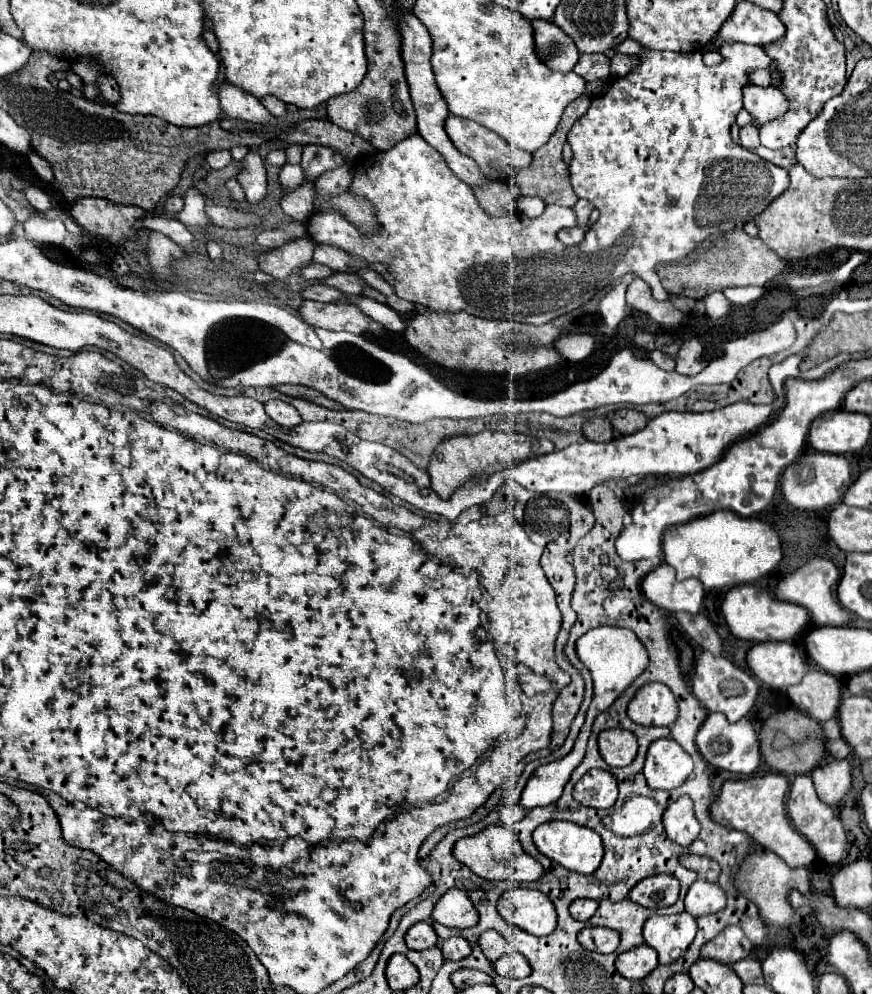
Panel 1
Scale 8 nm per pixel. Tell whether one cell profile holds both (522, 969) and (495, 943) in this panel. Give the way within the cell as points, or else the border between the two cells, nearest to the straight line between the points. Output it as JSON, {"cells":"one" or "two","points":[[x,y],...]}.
{"cells":"two","points":[[493,964],[500,957],[502,957],[502,955],[507,955],[508,953],[512,953],[512,951],[514,951]]}

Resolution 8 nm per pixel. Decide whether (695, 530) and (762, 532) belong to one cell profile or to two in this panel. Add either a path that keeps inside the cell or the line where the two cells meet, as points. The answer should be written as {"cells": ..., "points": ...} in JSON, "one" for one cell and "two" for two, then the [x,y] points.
{"cells":"one","points":[[729,530]]}

